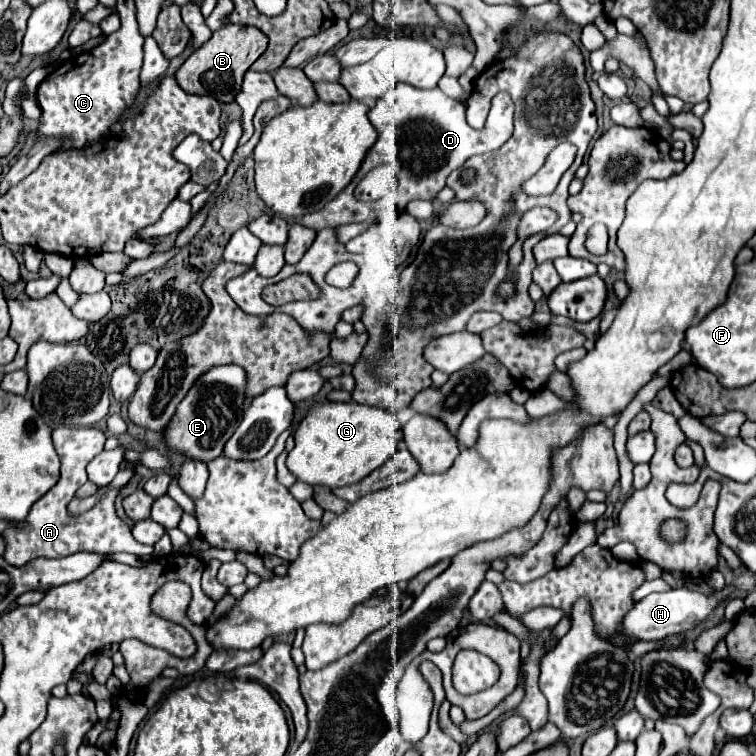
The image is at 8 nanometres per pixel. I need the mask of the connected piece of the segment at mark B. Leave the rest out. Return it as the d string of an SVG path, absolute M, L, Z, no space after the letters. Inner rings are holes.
M229 24L213 32L213 36L197 48L175 72L175 80L189 94L213 96L217 102L233 102L241 90L243 74L267 50L267 36L255 26Z

